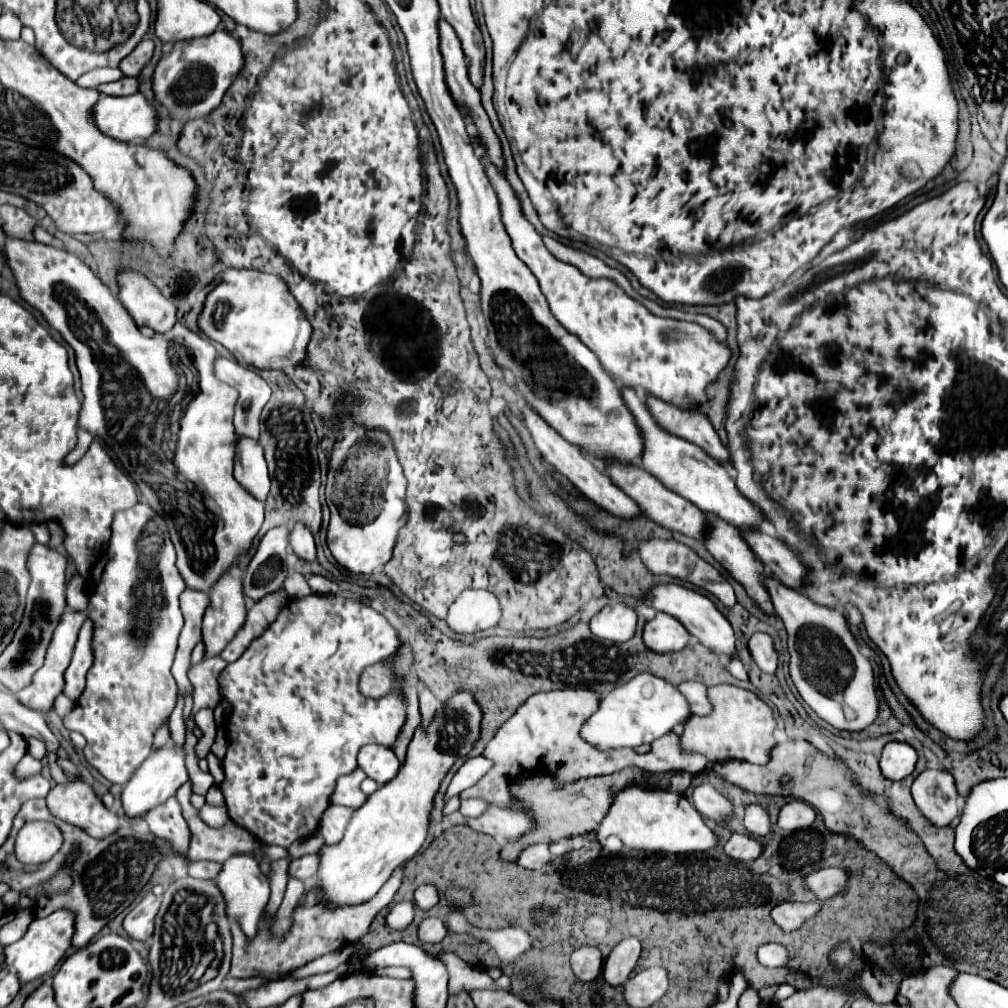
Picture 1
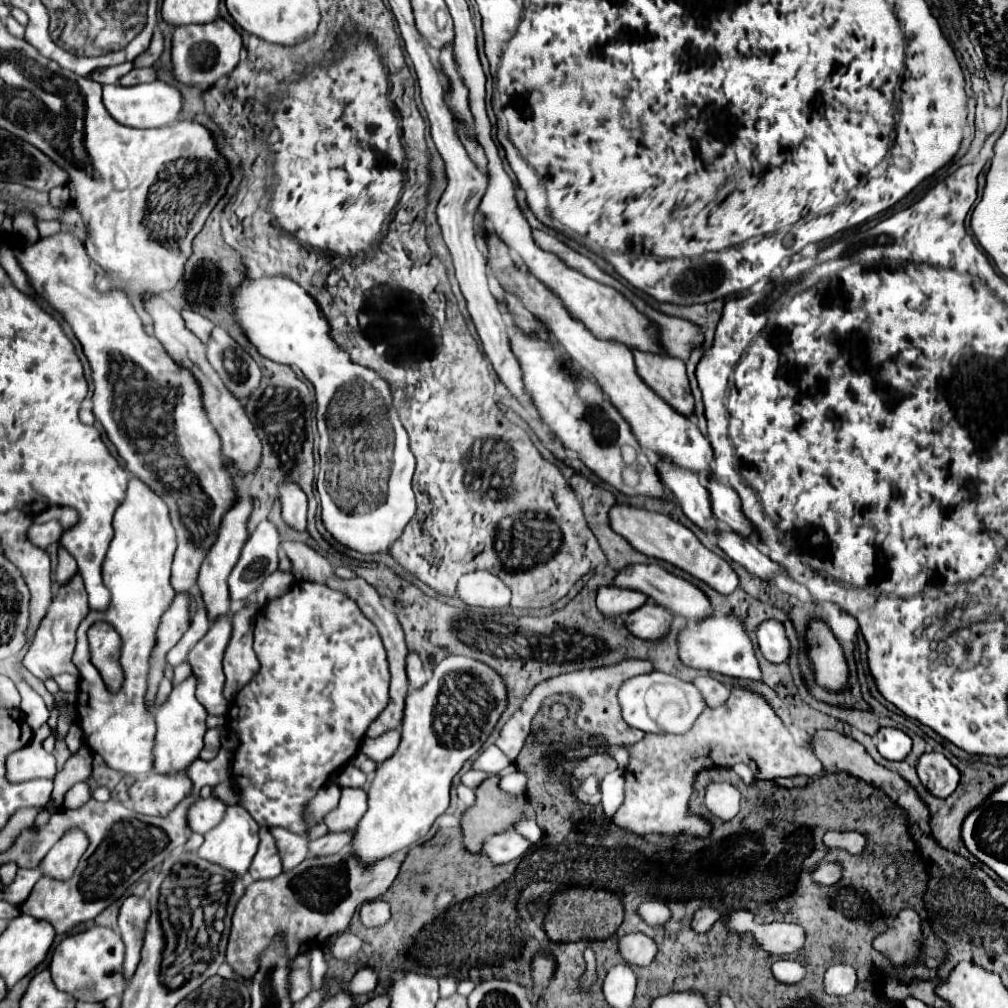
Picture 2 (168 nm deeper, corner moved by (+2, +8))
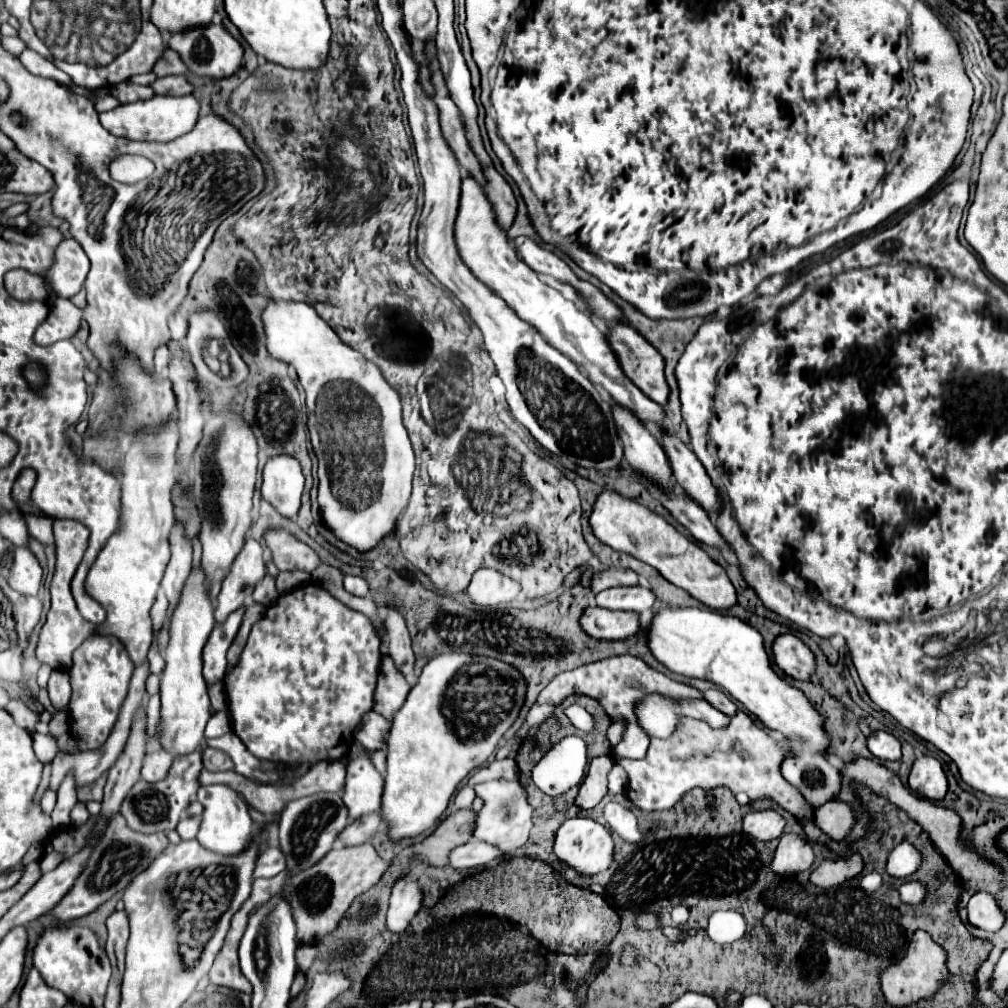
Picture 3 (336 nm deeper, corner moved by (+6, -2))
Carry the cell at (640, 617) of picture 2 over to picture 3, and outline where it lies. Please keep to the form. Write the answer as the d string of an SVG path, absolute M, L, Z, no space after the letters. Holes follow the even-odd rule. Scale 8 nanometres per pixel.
M586 607L580 617L582 629L590 633L592 639L626 639L636 635L640 623L636 613L622 611L606 611L602 607Z

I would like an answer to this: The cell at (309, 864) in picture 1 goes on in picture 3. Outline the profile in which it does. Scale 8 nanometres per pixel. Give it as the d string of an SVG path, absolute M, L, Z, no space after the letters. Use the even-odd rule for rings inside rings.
M376 811L374 815L364 815L362 819L356 819L338 835L338 845L350 847L350 845L362 845L370 841L370 837L376 835L378 827L382 825L382 815Z

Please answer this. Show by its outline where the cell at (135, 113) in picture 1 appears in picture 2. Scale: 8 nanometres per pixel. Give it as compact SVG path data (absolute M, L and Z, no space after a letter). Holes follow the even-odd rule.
M152 81L144 85L132 85L132 87L104 85L104 105L112 115L112 119L116 119L120 125L136 127L136 129L152 129L152 127L164 127L176 121L182 107L182 97L178 89L162 81Z

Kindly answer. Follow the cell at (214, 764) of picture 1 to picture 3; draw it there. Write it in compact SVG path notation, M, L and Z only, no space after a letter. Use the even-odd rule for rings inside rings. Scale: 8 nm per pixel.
M198 565L192 567L184 583L178 607L172 611L168 627L170 641L164 649L166 667L160 677L162 729L158 733L158 741L164 749L170 749L180 755L192 753L194 749L204 745L204 727L212 715L206 681L202 677L202 647L206 645L206 639L214 625L214 605L210 601L206 585L206 573L202 571L202 565Z

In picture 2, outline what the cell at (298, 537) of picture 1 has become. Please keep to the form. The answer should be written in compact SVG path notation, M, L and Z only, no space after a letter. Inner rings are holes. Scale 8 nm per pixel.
M290 483L280 487L280 503L282 503L282 519L288 527L296 531L306 531L306 495L304 491Z

